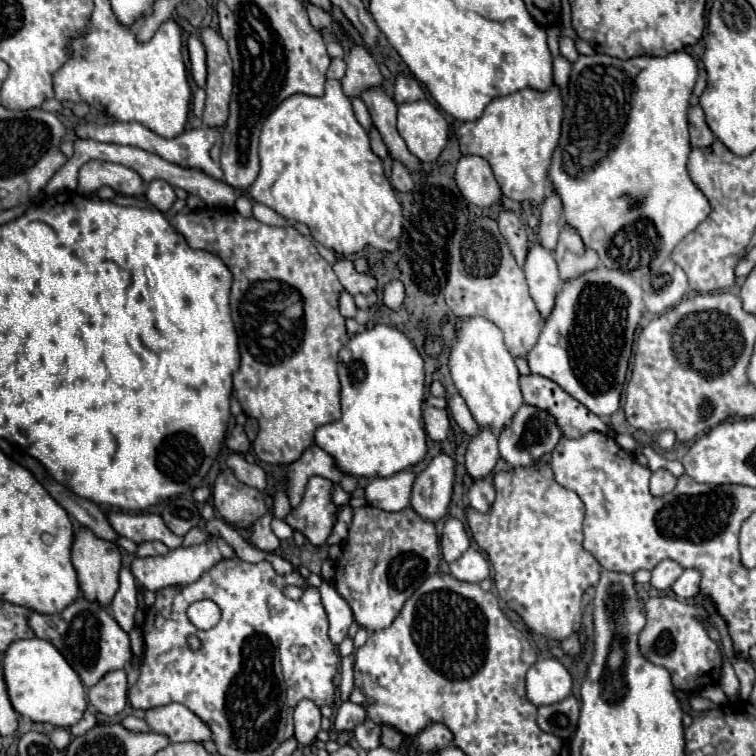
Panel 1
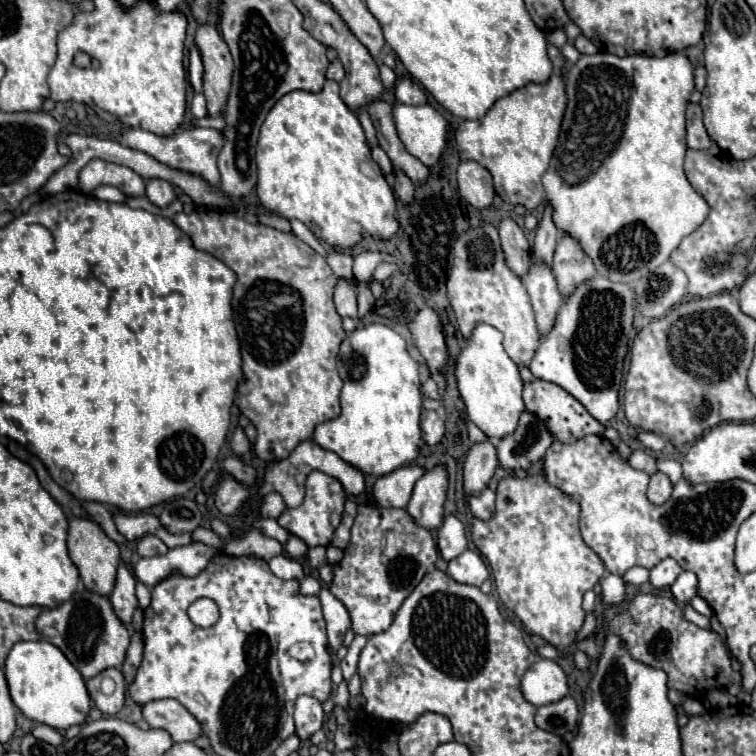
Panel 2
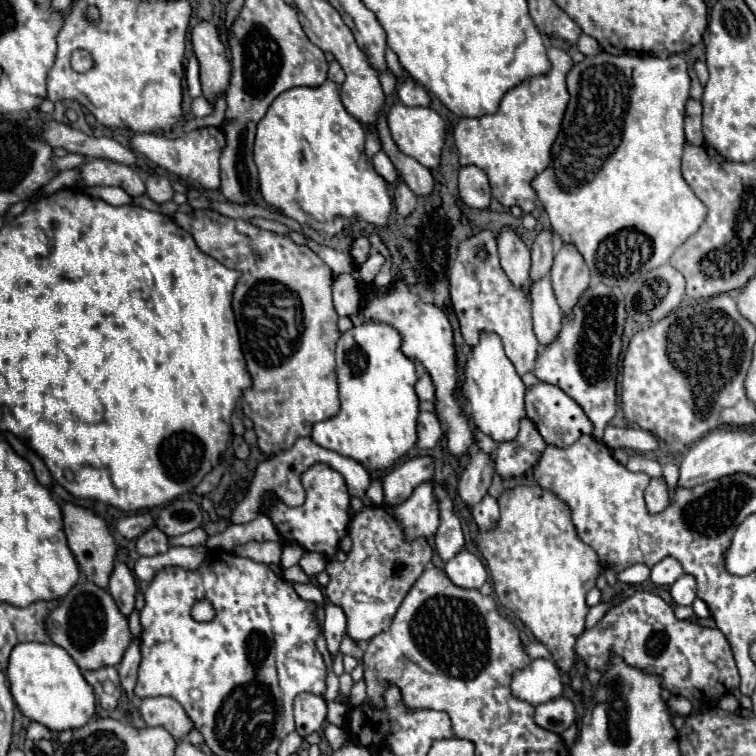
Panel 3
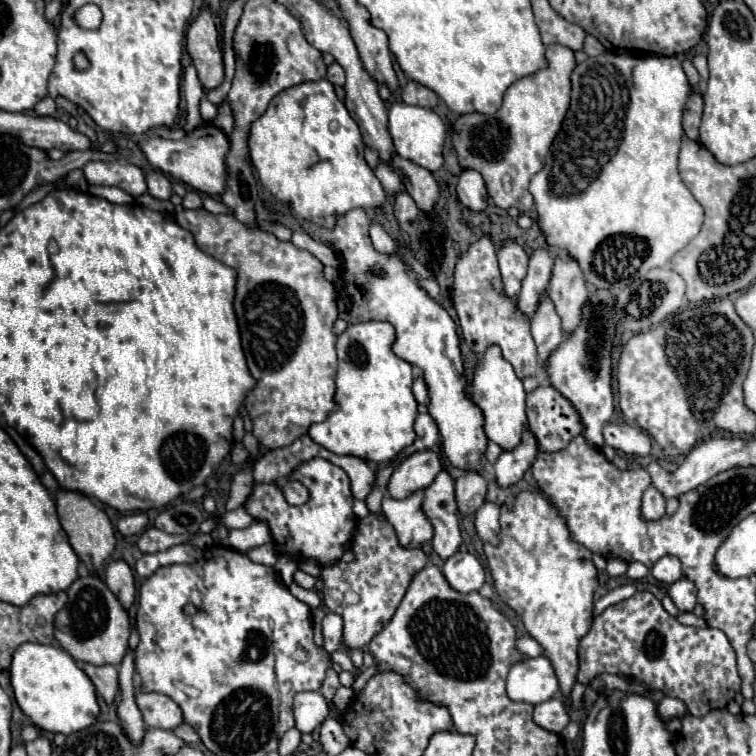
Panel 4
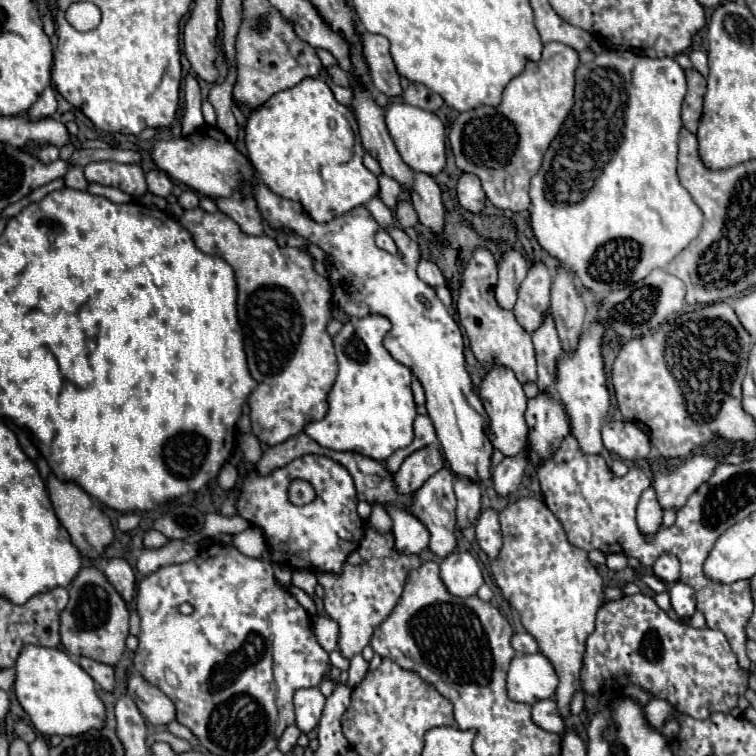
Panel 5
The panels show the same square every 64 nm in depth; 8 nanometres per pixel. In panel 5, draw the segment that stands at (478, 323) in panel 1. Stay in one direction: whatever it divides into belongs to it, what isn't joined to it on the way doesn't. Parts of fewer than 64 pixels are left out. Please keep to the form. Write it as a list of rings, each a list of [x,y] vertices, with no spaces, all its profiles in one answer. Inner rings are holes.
[[[498,366],[492,368],[480,384],[480,400],[488,412],[488,418],[490,418],[494,448],[498,448],[504,456],[516,456],[516,454],[524,452],[526,434],[528,434],[528,426],[524,420],[526,396],[524,396],[522,384],[516,380],[514,372],[506,370],[506,368],[498,368]]]

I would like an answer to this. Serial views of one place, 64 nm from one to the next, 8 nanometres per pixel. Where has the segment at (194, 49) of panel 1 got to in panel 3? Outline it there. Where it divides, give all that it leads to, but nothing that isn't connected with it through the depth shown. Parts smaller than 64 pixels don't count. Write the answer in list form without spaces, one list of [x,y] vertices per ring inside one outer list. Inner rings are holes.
[[[194,56],[186,66],[186,86],[188,86],[188,94],[192,100],[202,96],[202,88],[200,88],[200,80],[198,80],[198,60]]]

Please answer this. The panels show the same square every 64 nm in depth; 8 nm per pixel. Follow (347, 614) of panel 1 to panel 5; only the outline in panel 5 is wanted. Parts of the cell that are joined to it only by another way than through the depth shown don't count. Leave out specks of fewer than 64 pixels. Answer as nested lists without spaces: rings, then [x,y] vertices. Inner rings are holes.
[[[316,616],[314,618],[314,636],[326,652],[332,652],[332,650],[336,650],[336,644],[338,644],[338,624],[334,620],[330,620],[328,616]]]

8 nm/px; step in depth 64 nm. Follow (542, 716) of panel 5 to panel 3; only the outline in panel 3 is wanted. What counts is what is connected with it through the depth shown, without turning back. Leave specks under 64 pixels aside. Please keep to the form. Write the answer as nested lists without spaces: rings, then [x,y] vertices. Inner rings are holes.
[[[562,696],[536,706],[536,724],[556,734],[562,734],[574,722],[574,718],[574,704]]]

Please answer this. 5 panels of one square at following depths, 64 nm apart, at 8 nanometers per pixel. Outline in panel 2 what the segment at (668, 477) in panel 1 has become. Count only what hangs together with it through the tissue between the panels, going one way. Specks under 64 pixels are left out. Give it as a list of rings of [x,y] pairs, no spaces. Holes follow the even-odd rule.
[[[662,472],[652,474],[650,476],[650,486],[648,486],[648,492],[646,492],[650,504],[660,506],[670,498],[670,494],[672,494],[672,484],[670,484],[668,476],[662,474]]]

